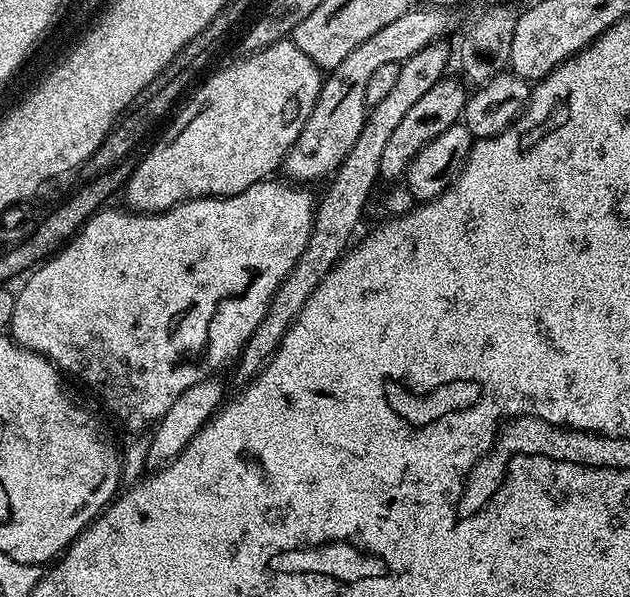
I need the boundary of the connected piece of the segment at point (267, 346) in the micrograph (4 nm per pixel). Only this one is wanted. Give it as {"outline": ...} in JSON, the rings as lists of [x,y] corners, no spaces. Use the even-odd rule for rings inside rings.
{"outline":[[[445,43],[423,47],[423,51],[411,55],[411,59],[400,62],[401,70],[395,88],[380,103],[375,103],[368,110],[363,131],[359,131],[359,139],[355,139],[355,147],[347,151],[347,159],[343,159],[337,172],[332,174],[325,195],[322,199],[320,197],[316,204],[311,235],[307,247],[303,247],[303,255],[299,255],[289,277],[283,279],[283,283],[275,291],[267,315],[259,319],[259,327],[255,327],[248,343],[241,349],[241,355],[235,362],[235,370],[237,369],[237,377],[241,383],[252,381],[265,368],[268,361],[273,358],[273,353],[279,347],[283,335],[287,335],[293,320],[299,315],[299,311],[303,311],[303,303],[311,299],[315,287],[319,287],[321,280],[345,256],[354,240],[353,232],[356,231],[357,224],[360,223],[361,216],[369,205],[373,184],[381,177],[379,159],[383,159],[387,139],[391,139],[395,127],[399,127],[403,115],[407,115],[407,111],[415,107],[416,101],[423,99],[423,95],[427,95],[427,91],[431,91],[431,87],[435,87],[435,83],[439,83],[441,78],[446,76],[448,69],[445,68],[448,65],[449,49]]]}

